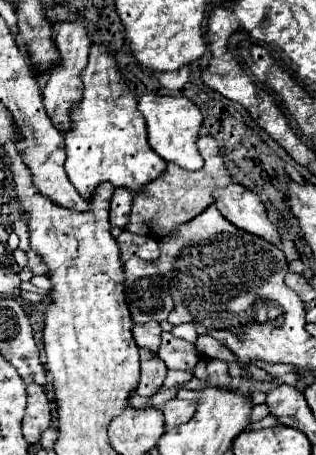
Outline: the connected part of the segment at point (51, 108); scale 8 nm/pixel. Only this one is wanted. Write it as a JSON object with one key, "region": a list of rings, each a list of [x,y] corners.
{"region":[[[69,21],[55,23],[53,29],[55,29],[55,43],[57,43],[57,49],[61,53],[61,65],[55,67],[49,75],[49,81],[43,89],[43,103],[45,103],[45,111],[49,113],[53,125],[61,131],[67,131],[71,125],[69,109],[73,107],[73,103],[77,103],[77,99],[81,99],[81,77],[79,75],[81,75],[83,67],[87,65],[91,41],[89,41],[85,27],[81,23],[75,23],[75,21],[73,23],[69,23]]]}

